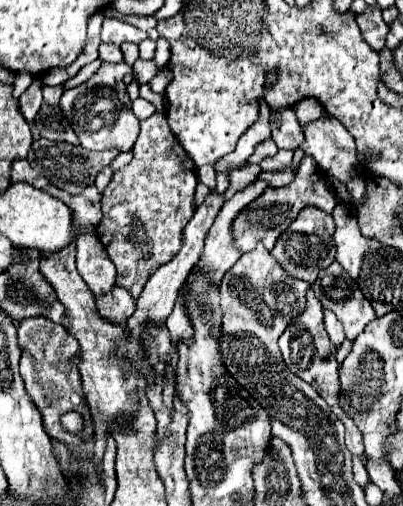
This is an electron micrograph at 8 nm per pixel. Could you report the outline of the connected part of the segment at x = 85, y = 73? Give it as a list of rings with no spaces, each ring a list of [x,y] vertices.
[[[94,60],[94,62],[90,62],[90,64],[86,64],[84,68],[80,68],[80,72],[74,76],[74,78],[70,78],[70,80],[66,80],[62,86],[68,90],[68,88],[72,88],[72,86],[78,86],[78,84],[82,84],[82,82],[86,82],[96,70],[100,68],[100,60]]]

